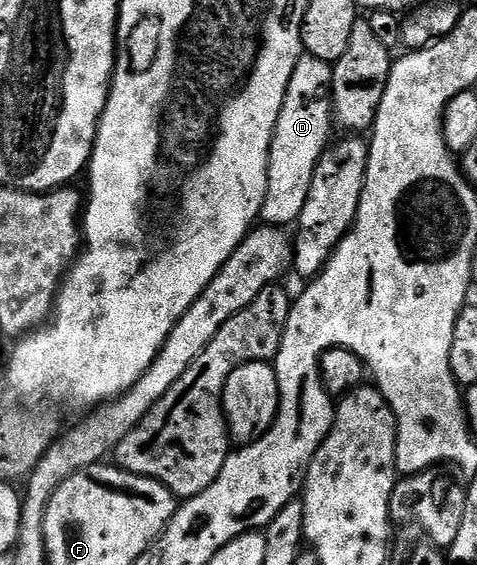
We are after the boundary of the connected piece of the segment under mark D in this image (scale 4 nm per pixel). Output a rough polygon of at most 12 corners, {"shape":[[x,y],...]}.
{"shape":[[303,54],[276,121],[263,224],[297,224],[332,139],[333,66]]}

